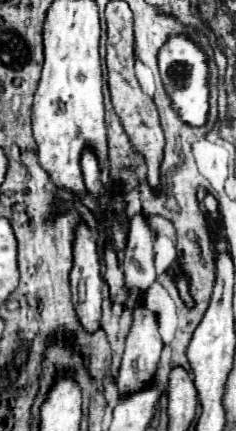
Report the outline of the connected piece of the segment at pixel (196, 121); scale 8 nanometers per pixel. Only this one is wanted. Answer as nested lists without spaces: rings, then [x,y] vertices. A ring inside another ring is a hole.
[[[170,34],[166,42],[158,50],[158,68],[160,68],[160,78],[166,88],[166,94],[172,102],[174,112],[178,118],[188,124],[188,126],[206,126],[208,122],[208,98],[210,98],[210,88],[208,88],[208,56],[200,48],[200,44],[190,38],[188,34]]]

